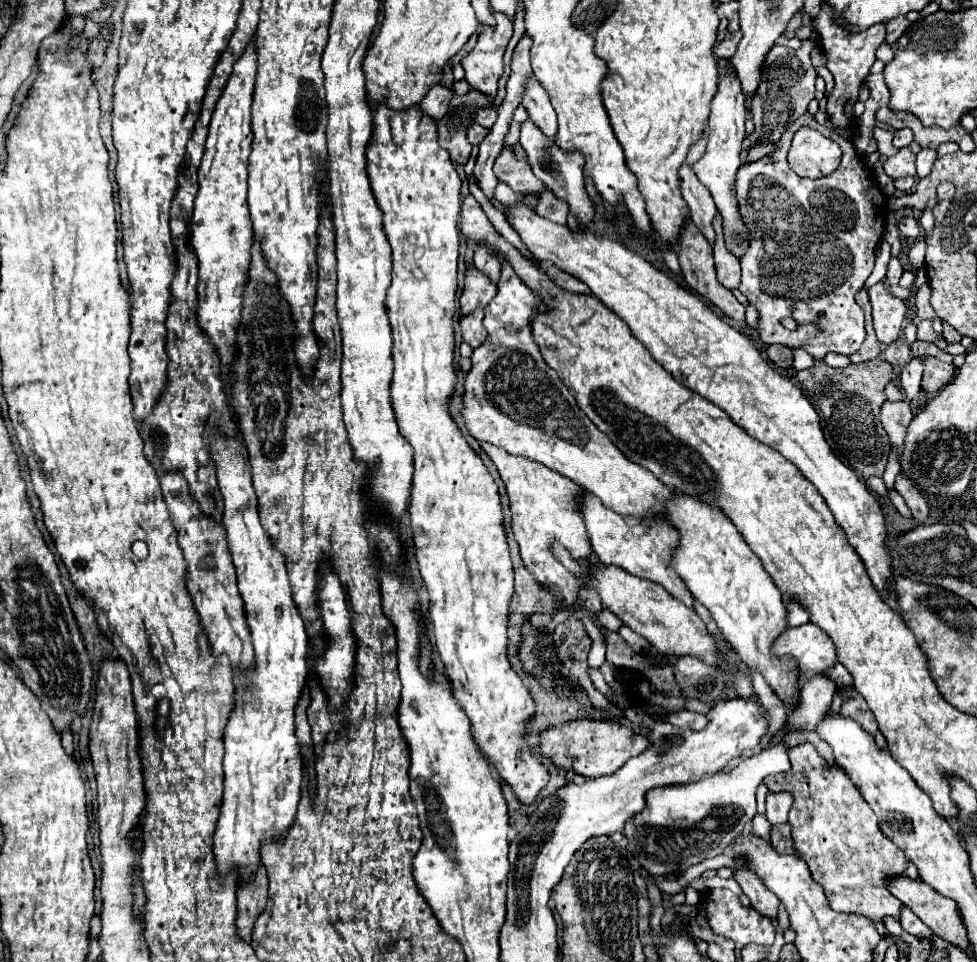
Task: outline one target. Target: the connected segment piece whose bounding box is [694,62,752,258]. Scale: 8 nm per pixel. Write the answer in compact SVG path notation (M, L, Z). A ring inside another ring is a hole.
M724 62L720 66L720 82L718 82L718 92L712 100L712 112L710 112L710 120L706 126L706 134L708 134L708 146L706 146L706 154L700 158L700 162L694 164L696 176L700 178L700 182L710 190L716 206L718 206L718 214L722 216L724 222L724 240L726 240L726 248L728 252L732 252L736 258L744 256L744 252L748 250L748 244L752 240L750 232L746 230L740 210L738 210L738 198L736 198L736 172L742 166L740 162L740 152L742 152L742 142L746 138L744 132L744 122L746 122L746 100L742 96L740 90L740 82L736 80L736 74L732 74L732 70L728 68L728 62Z

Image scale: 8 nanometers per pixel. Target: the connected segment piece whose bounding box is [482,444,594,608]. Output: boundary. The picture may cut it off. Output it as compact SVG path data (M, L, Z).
M482 444L482 450L492 458L492 462L500 472L500 478L506 484L510 510L512 510L512 530L520 546L520 556L524 566L532 572L538 584L542 584L548 590L552 588L558 590L566 606L572 608L578 600L580 590L584 588L584 582L578 574L566 572L560 560L552 554L552 544L560 542L570 552L570 556L578 564L582 564L584 570L592 568L592 556L594 556L592 544L588 544L588 532L584 528L584 520L580 520L580 512L576 512L576 496L580 496L580 492L586 490L578 488L578 484L574 484L566 476L538 462L526 460L522 456L512 456L492 444Z

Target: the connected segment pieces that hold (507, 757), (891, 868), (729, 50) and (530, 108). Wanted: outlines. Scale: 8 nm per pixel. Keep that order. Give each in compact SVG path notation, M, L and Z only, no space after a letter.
M380 106L374 110L374 134L372 134L372 142L368 146L368 176L370 176L370 184L372 184L372 192L374 198L384 214L382 222L384 222L384 232L388 236L388 242L392 246L392 284L388 288L388 296L386 296L386 314L392 326L392 340L394 340L394 350L392 350L392 358L394 358L394 376L392 376L392 384L390 384L390 398L392 398L392 406L394 406L394 414L396 414L396 422L400 426L400 434L410 442L410 446L414 448L414 478L412 478L412 496L410 496L410 518L412 518L412 532L414 532L414 546L416 546L416 560L420 566L420 574L424 578L424 584L428 588L430 594L430 622L432 622L432 632L434 632L434 646L436 652L440 654L444 666L446 666L446 676L452 684L452 694L458 700L460 708L466 712L468 720L470 720L470 732L472 738L476 742L476 746L480 748L480 752L488 758L488 762L494 766L496 776L500 780L504 780L506 784L510 784L510 788L514 790L516 798L524 804L530 806L538 794L546 788L550 774L548 768L532 754L530 744L524 740L528 726L526 722L534 716L536 706L534 700L528 692L528 688L524 686L522 678L512 670L510 658L508 658L508 606L510 606L510 598L514 594L514 570L512 570L512 560L510 560L510 550L508 550L508 542L506 542L506 530L504 530L504 514L502 514L502 506L500 506L500 496L498 496L498 486L492 478L492 474L488 472L488 468L484 466L484 462L480 460L480 456L470 448L470 444L466 442L466 438L462 436L458 424L452 420L450 410L448 410L448 402L454 394L454 386L456 386L456 366L454 366L454 312L456 312L456 290L458 290L458 280L456 280L456 270L458 270L458 248L460 248L460 232L458 232L458 214L460 214L460 178L450 162L450 156L444 148L438 146L438 130L436 130L436 122L426 116L424 112L420 112L418 106L412 106L404 112L396 112L392 108Z
M806 742L800 746L788 748L788 758L792 768L788 772L764 778L764 784L770 792L788 792L794 798L790 816L788 816L788 822L792 826L792 842L794 842L796 854L808 864L812 878L820 882L820 886L824 888L830 908L846 914L860 914L870 922L884 922L886 916L900 920L900 912L904 904L896 896L892 896L892 892L888 892L886 880L906 874L908 858L904 856L904 852L900 852L900 848L896 848L896 844L892 844L880 832L876 814L862 800L860 792L854 788L850 778L834 764L828 764L812 744Z
M728 32L726 38L720 44L714 46L716 60L728 60L728 58L732 58L732 54L736 52L736 46L738 46L740 38L742 38L742 32L734 32L734 34Z
M534 78L528 80L526 84L526 92L522 96L522 106L526 108L530 120L550 138L556 136L558 124L556 124L556 112L550 104L550 96L548 92L544 92L542 84Z

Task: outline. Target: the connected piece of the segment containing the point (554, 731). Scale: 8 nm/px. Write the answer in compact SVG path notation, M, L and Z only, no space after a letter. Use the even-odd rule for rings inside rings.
M574 720L566 724L558 724L540 734L542 740L542 754L552 758L552 762L564 770L574 770L578 776L596 778L606 776L622 768L628 758L638 756L650 744L646 736L626 728L618 722L602 722L602 720Z

